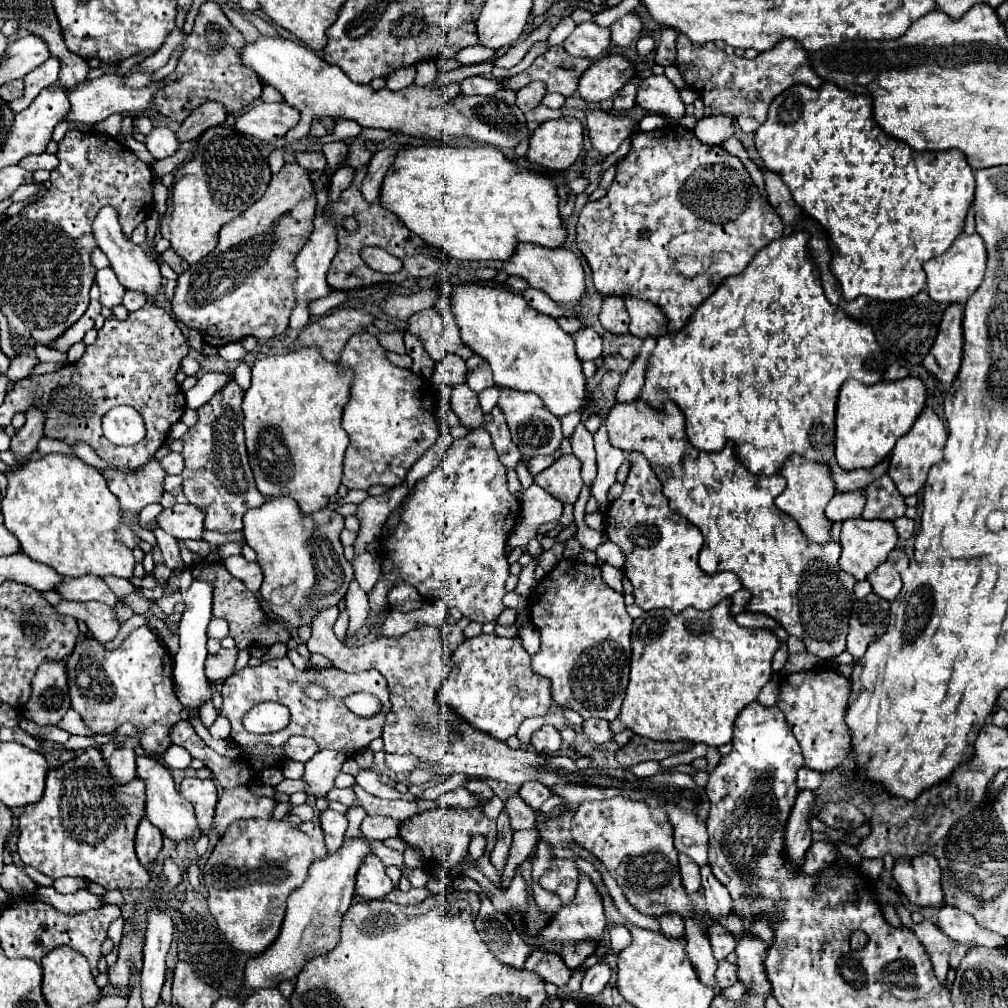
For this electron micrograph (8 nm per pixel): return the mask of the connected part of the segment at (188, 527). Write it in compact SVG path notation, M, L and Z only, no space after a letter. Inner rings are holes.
M191 503L173 505L157 515L159 527L175 539L201 539L203 519L203 511Z

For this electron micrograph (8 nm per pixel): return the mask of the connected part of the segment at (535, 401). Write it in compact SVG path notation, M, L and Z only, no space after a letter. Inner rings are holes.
M501 389L497 407L503 411L509 431L511 431L511 439L517 445L517 449L521 451L525 461L531 457L537 457L537 455L553 455L555 449L559 449L561 439L563 439L561 423L557 417L553 417L553 413L549 413L545 409L545 405L541 405L541 399L537 395Z

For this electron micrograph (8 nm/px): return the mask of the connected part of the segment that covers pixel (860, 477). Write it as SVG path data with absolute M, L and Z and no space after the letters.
M887 459L881 465L875 465L873 469L853 469L853 471L845 471L839 465L831 467L831 477L835 481L835 491L837 493L851 493L857 489L867 487L871 481L879 479L883 473L887 473L889 465Z

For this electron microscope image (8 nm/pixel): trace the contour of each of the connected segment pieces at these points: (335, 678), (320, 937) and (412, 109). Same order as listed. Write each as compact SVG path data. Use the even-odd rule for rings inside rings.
M283 657L283 659L269 659L269 661L263 661L259 667L245 667L243 671L233 673L231 677L227 677L223 681L221 695L223 695L221 715L231 721L231 737L233 737L233 741L239 743L241 749L247 755L253 751L253 747L259 741L265 741L265 743L269 743L275 749L275 755L281 761L285 759L283 757L283 743L291 735L304 735L314 739L320 750L337 749L337 751L355 753L359 749L365 749L373 739L381 737L381 729L385 725L385 715L391 709L387 681L385 681L385 677L379 671L369 669L369 671L361 671L361 673L345 673L341 669L335 669L335 667L327 667L327 669L321 669L321 671L319 669L305 669L305 671L301 671L287 657ZM309 683L317 683L323 689L327 689L327 697L323 701L315 701L315 699L307 697L305 687ZM357 691L367 691L367 693L377 695L381 699L381 703L383 703L381 713L375 715L375 717L369 717L369 719L361 719L357 715L353 715L345 707L343 699L347 695L351 695L351 693L357 693ZM263 701L279 701L285 707L289 707L291 721L289 721L289 725L285 729L281 729L277 733L261 735L245 731L245 727L241 723L241 717L249 709L253 709L255 705L259 705Z
M357 837L343 843L343 847L337 853L327 855L325 859L311 865L309 877L305 879L305 883L289 895L285 921L273 947L265 949L261 955L247 961L243 989L237 995L239 1001L245 1001L249 993L261 987L263 989L277 987L281 981L293 981L301 973L307 961L311 961L313 957L325 955L337 947L339 925L355 893L355 873L367 853L369 853L369 839Z
M261 35L259 41L245 45L245 49L241 51L241 59L259 75L263 83L273 85L283 95L283 99L289 105L297 107L301 113L301 121L285 137L287 148L284 149L283 157L286 163L296 162L292 145L309 133L311 119L315 117L343 117L359 123L361 127L387 129L444 143L454 142L459 137L469 137L473 141L501 149L515 149L519 141L529 133L525 115L515 105L513 91L497 91L493 95L473 97L457 95L455 101L443 101L443 89L431 89L431 85L417 87L415 83L401 91L373 91L371 85L357 85L355 81L351 81L337 65L329 65L311 49L291 39L271 39L265 35Z

